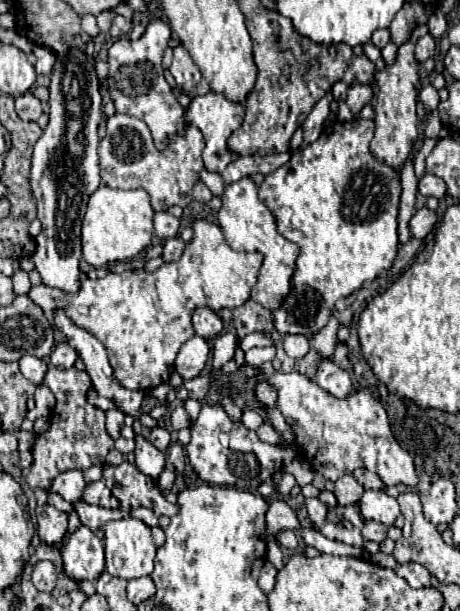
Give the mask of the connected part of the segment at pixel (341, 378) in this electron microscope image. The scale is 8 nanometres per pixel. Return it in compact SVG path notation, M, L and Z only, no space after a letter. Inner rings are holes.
M323 359L319 369L317 369L317 377L315 377L315 383L331 393L333 397L337 399L343 399L343 397L349 397L353 393L353 383L351 383L351 377L347 371L339 369L333 359Z

